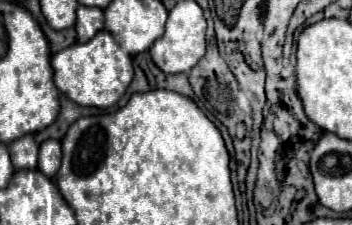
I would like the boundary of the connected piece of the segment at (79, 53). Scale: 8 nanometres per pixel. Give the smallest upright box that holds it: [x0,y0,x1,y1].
[52,30,134,108]

